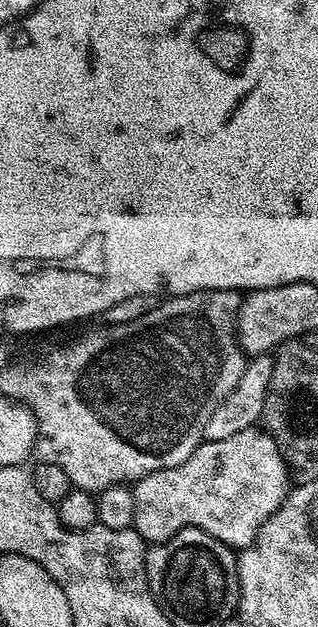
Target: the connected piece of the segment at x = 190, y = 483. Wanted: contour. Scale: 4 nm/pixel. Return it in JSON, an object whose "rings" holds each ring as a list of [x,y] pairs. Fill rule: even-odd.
{"rings":[[[258,426],[225,441],[204,441],[181,465],[143,476],[134,484],[133,526],[148,544],[164,543],[181,529],[196,527],[226,547],[250,547],[261,525],[287,499],[289,468],[273,437]]]}

